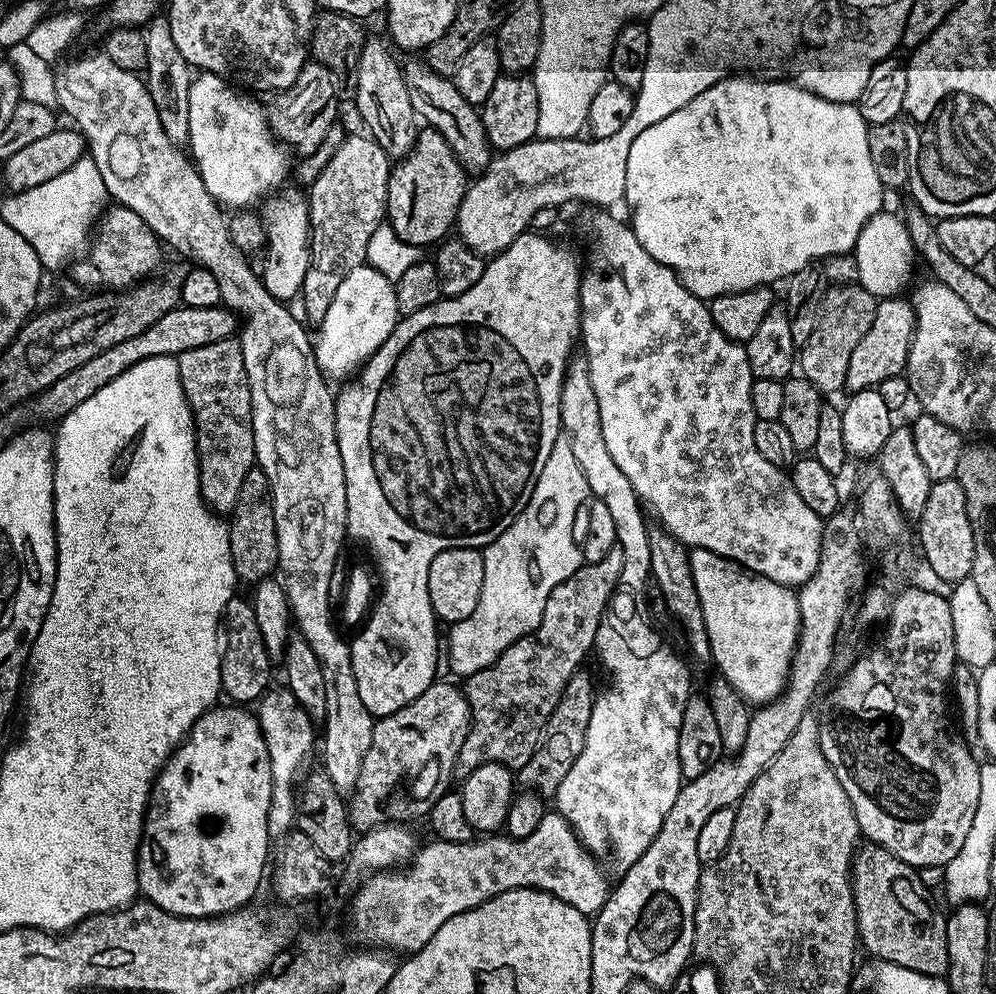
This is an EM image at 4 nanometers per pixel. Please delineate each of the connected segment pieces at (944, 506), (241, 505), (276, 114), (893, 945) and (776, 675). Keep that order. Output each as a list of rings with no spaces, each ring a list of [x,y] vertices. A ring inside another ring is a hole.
[[[956,479],[937,480],[926,498],[926,510],[918,518],[920,524],[920,548],[924,551],[922,560],[930,564],[932,570],[955,586],[960,580],[971,577],[974,566],[974,534],[970,518],[966,514],[966,494]]]
[[[253,466],[250,474],[242,482],[238,502],[230,514],[228,524],[230,534],[230,554],[234,562],[237,581],[255,586],[260,580],[271,577],[280,563],[278,554],[278,534],[274,522],[274,502],[270,482],[259,466]]]
[[[309,62],[298,74],[289,88],[271,97],[272,105],[267,105],[268,127],[281,144],[287,146],[297,157],[313,155],[322,144],[327,131],[337,123],[336,84],[334,73],[323,64]]]
[[[874,843],[857,847],[852,857],[852,897],[856,907],[856,930],[859,943],[877,961],[893,964],[896,968],[914,970],[919,976],[947,977],[950,954],[946,954],[946,916],[928,901],[924,893],[921,873],[902,862],[894,854]]]
[[[693,548],[688,565],[698,590],[706,634],[712,640],[711,663],[749,705],[776,699],[788,683],[792,655],[800,636],[800,598],[785,584],[749,572],[735,560]]]

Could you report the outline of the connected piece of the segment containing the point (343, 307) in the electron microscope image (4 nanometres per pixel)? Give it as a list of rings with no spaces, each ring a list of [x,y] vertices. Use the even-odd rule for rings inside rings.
[[[369,264],[350,270],[338,286],[329,309],[319,321],[320,330],[314,336],[315,360],[320,371],[332,380],[347,379],[346,376],[352,370],[354,372],[361,367],[364,361],[376,352],[378,346],[393,332],[399,319],[397,294],[393,281],[388,280],[379,268]]]

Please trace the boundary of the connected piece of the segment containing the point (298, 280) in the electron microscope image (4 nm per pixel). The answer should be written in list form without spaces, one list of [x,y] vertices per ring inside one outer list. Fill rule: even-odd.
[[[301,189],[284,190],[273,200],[264,204],[263,223],[267,225],[266,259],[262,279],[266,290],[275,300],[292,302],[301,295],[306,278],[306,270],[310,266],[310,225],[308,222],[308,201]]]

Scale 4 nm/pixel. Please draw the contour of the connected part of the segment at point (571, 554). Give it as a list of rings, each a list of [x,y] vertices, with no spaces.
[[[562,434],[554,442],[554,450],[550,450],[550,458],[546,458],[546,466],[542,466],[534,494],[530,494],[530,502],[526,502],[522,514],[518,514],[518,518],[514,518],[514,522],[510,522],[510,526],[498,534],[495,542],[483,549],[484,581],[474,614],[451,625],[449,632],[452,633],[446,636],[446,664],[448,660],[449,666],[460,678],[473,676],[478,670],[489,668],[515,640],[535,630],[542,622],[546,598],[550,598],[554,586],[566,582],[566,578],[580,569],[580,548],[574,542],[574,514],[578,514],[578,506],[582,506],[589,494],[586,474],[582,474],[582,466],[578,466],[574,450],[570,450],[570,438]]]

